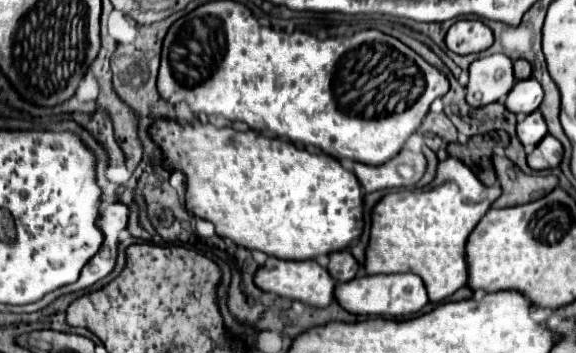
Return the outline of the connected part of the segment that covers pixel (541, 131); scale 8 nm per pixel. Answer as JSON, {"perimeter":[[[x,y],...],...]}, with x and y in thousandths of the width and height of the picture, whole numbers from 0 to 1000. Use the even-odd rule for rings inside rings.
{"perimeter":[[[936,312],[911,329],[911,340],[905,340],[898,351],[898,385],[901,385],[901,397],[915,431],[925,425],[950,385],[950,351],[946,351]]]}

